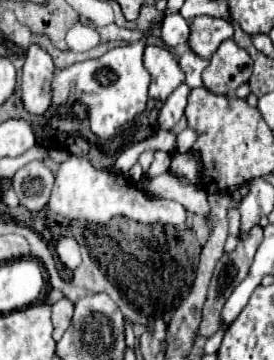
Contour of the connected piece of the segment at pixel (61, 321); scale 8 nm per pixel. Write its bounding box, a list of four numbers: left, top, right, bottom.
[51,299,73,341]

